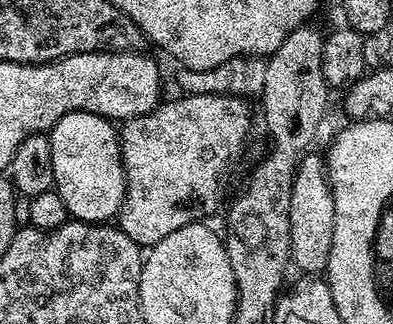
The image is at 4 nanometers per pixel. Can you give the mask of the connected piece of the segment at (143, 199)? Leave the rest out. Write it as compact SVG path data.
M182 94L179 97L179 100L167 99L159 103L148 114L127 120L120 128L126 197L116 224L139 246L152 246L160 242L160 238L168 238L172 230L180 230L180 226L210 218L206 216L212 215L222 200L222 179L226 176L226 167L237 158L242 143L250 136L251 101L247 97L224 94Z

